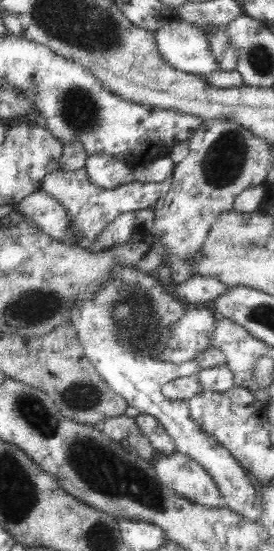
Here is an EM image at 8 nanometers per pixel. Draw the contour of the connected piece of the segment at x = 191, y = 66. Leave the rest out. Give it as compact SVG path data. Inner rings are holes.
M173 18L157 31L155 38L161 59L173 69L190 75L205 75L217 70L217 59L199 27Z

